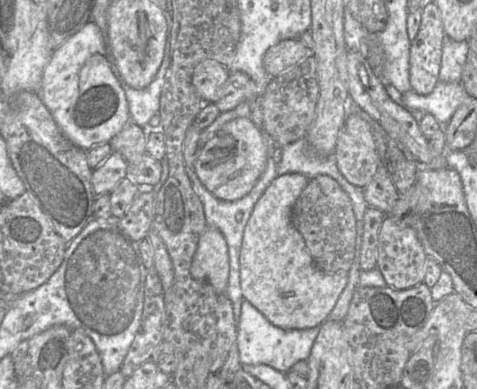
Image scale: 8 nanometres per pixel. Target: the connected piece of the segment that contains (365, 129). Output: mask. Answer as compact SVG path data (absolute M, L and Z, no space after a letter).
M348 113L334 151L340 173L354 186L364 188L382 163L371 125L357 113Z

